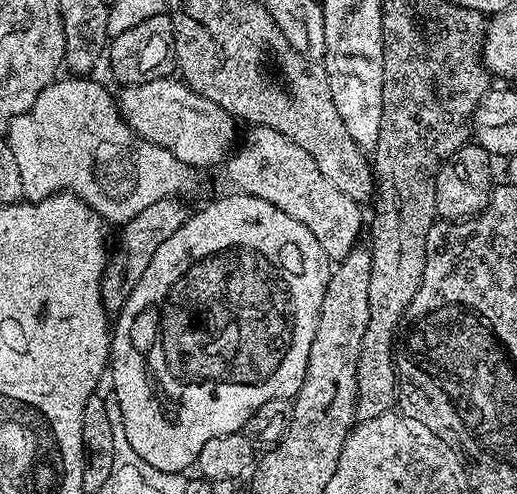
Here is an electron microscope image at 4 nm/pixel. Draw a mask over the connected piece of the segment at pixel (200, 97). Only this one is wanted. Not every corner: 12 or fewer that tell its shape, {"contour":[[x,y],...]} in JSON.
{"contour":[[168,75],[120,88],[119,113],[144,141],[206,171],[237,125]]}

